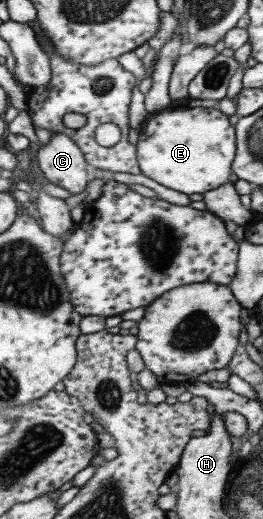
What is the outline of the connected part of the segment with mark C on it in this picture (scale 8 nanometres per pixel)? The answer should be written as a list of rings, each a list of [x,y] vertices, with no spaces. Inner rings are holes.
[[[53,133],[48,143],[40,144],[35,149],[35,161],[51,183],[79,194],[93,179],[90,162],[87,162],[78,142],[68,134]]]

